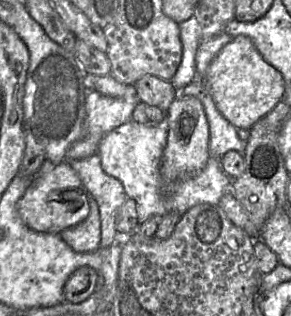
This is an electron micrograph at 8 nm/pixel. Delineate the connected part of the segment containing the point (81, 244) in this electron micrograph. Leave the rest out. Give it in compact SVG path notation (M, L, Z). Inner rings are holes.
M87 192L89 214L82 222L62 230L61 238L76 252L93 252L100 246L101 227L99 208L94 197Z

